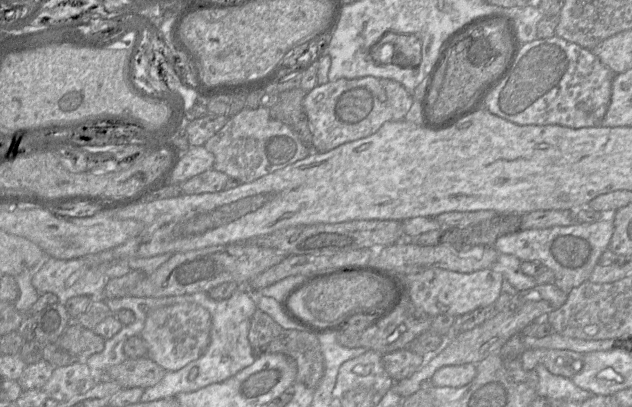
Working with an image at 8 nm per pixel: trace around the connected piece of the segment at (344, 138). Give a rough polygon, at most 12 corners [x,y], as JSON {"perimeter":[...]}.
{"perimeter":[[341,78],[307,92],[325,153],[404,120],[413,95],[391,79]]}

